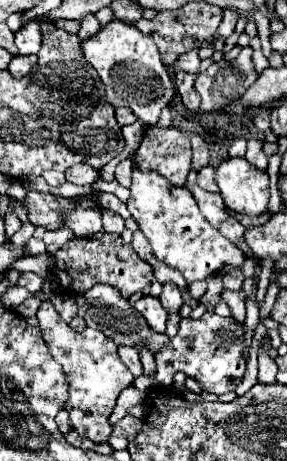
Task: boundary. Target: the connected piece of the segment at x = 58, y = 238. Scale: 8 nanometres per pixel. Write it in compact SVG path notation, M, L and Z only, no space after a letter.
M67 228L45 232L45 236L43 236L43 242L47 246L47 252L59 250L59 248L63 248L63 244L67 244L71 240L75 240L75 236L73 236L73 232L67 232Z

